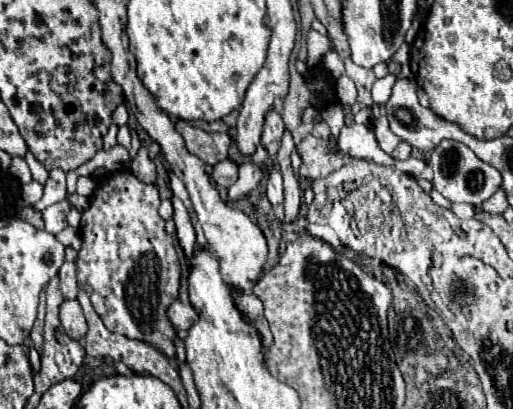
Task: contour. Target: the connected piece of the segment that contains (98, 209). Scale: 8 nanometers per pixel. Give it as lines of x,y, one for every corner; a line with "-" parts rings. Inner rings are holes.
131,171
109,175
99,187
87,211
81,217
81,249
75,261
77,281
89,293
95,313
105,327
129,339
137,339
157,347
165,357
175,357
175,327
167,317
169,305
179,297
181,263
173,247
171,235
165,231
165,221
159,217
159,191
155,185
139,181

